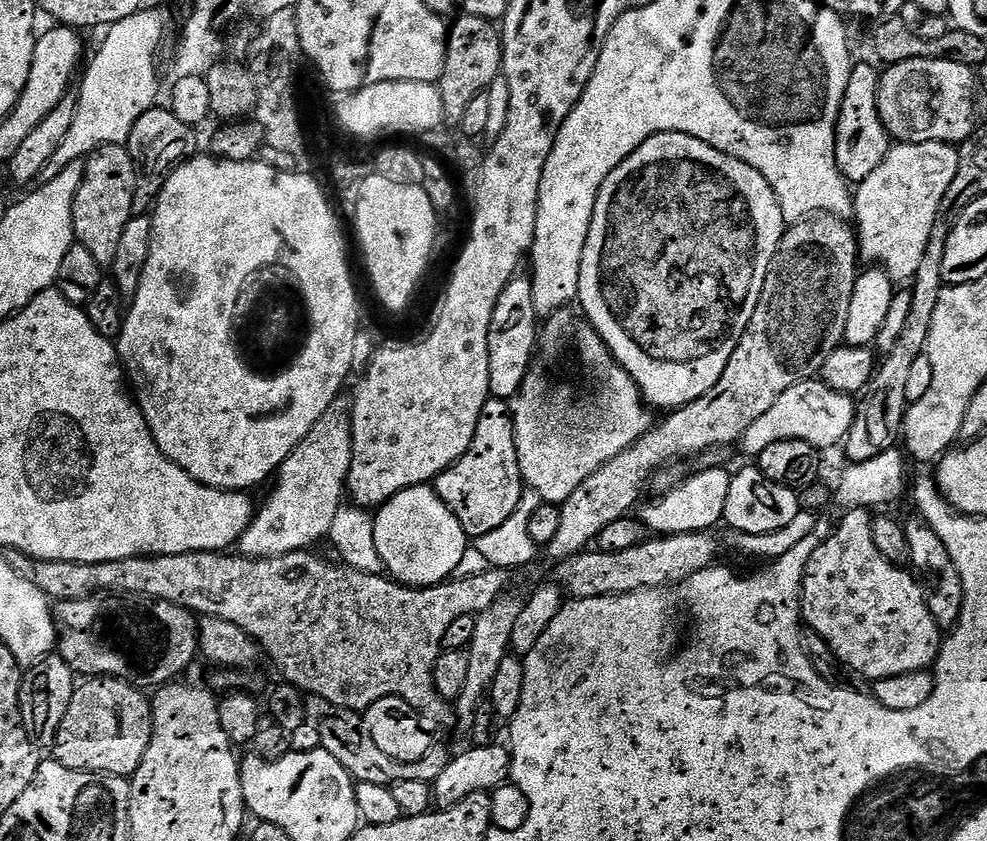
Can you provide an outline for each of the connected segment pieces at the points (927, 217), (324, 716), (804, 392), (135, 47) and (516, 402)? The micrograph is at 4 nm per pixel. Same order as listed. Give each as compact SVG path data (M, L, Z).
M942 142L897 143L889 147L878 170L859 181L860 189L854 192L859 255L868 262L886 266L893 281L911 281L918 266L922 266L922 254L926 254L936 217L940 215L942 198L946 198L946 190L950 190L950 182L958 174L959 161L959 151Z
M325 698L308 700L309 717L318 726L318 734L322 734L321 748L334 754L334 758L342 762L344 769L352 775L353 781L390 789L395 784L404 782L422 782L432 785L438 778L438 774L442 774L442 770L446 770L446 766L451 762L453 753L448 752L447 746L440 742L434 742L421 760L404 764L400 760L390 759L386 754L382 754L382 750L378 750L378 742L374 742L365 717L361 713L359 716L352 708L355 707L345 706L343 703Z
M820 378L800 380L790 386L790 390L786 390L786 394L782 394L782 398L778 398L778 402L754 422L754 426L744 431L744 452L758 458L766 446L783 440L806 440L818 450L832 448L835 444L837 447L847 436L855 413L856 404L849 393L839 392Z
M151 8L138 14L130 14L130 18L122 18L122 22L111 25L96 52L96 57L83 69L84 81L80 84L80 96L75 97L74 123L66 138L62 138L62 146L54 150L54 158L46 162L40 180L53 180L70 166L70 162L84 160L96 149L107 144L127 145L130 130L134 130L134 122L142 118L157 103L156 91L160 88L160 80L156 77L156 51L164 40L164 31L168 28L167 11Z
M563 307L547 317L545 326L538 336L538 352L548 360L564 360L568 356L568 344L580 363L580 381L567 384L564 380L551 380L539 366L529 371L522 382L519 392L511 401L514 434L518 446L518 466L524 475L524 483L540 495L546 504L561 505L570 498L570 494L590 478L610 458L626 450L638 438L642 438L654 423L653 409L646 406L642 391L629 372L612 357L612 351L606 346L596 329L582 322L576 328L576 316L571 307Z

